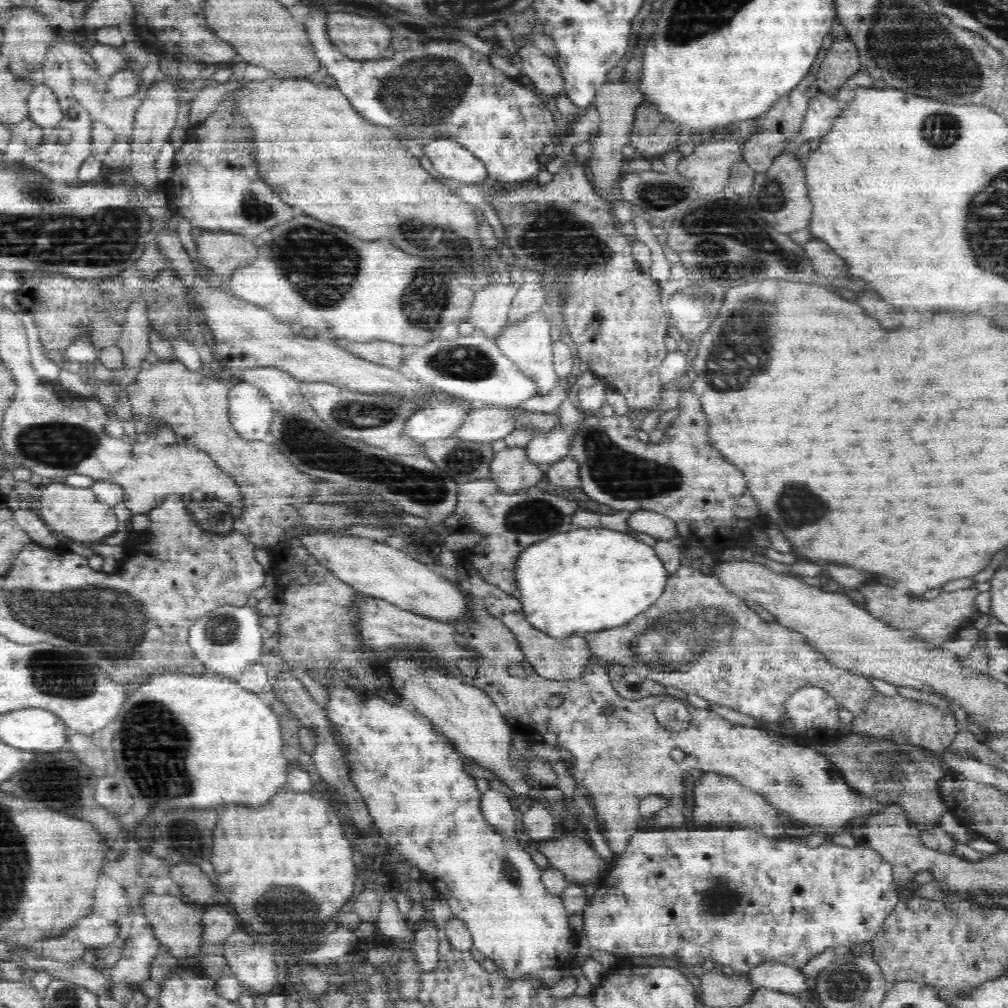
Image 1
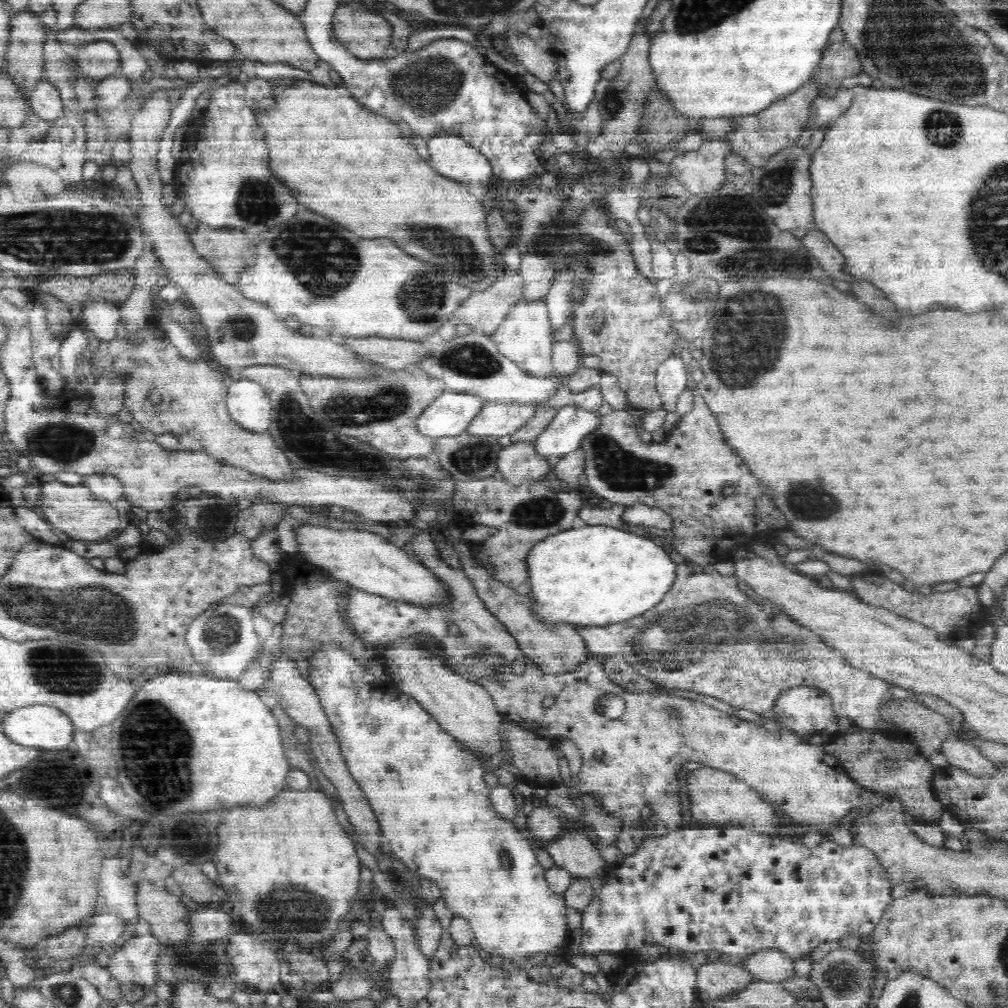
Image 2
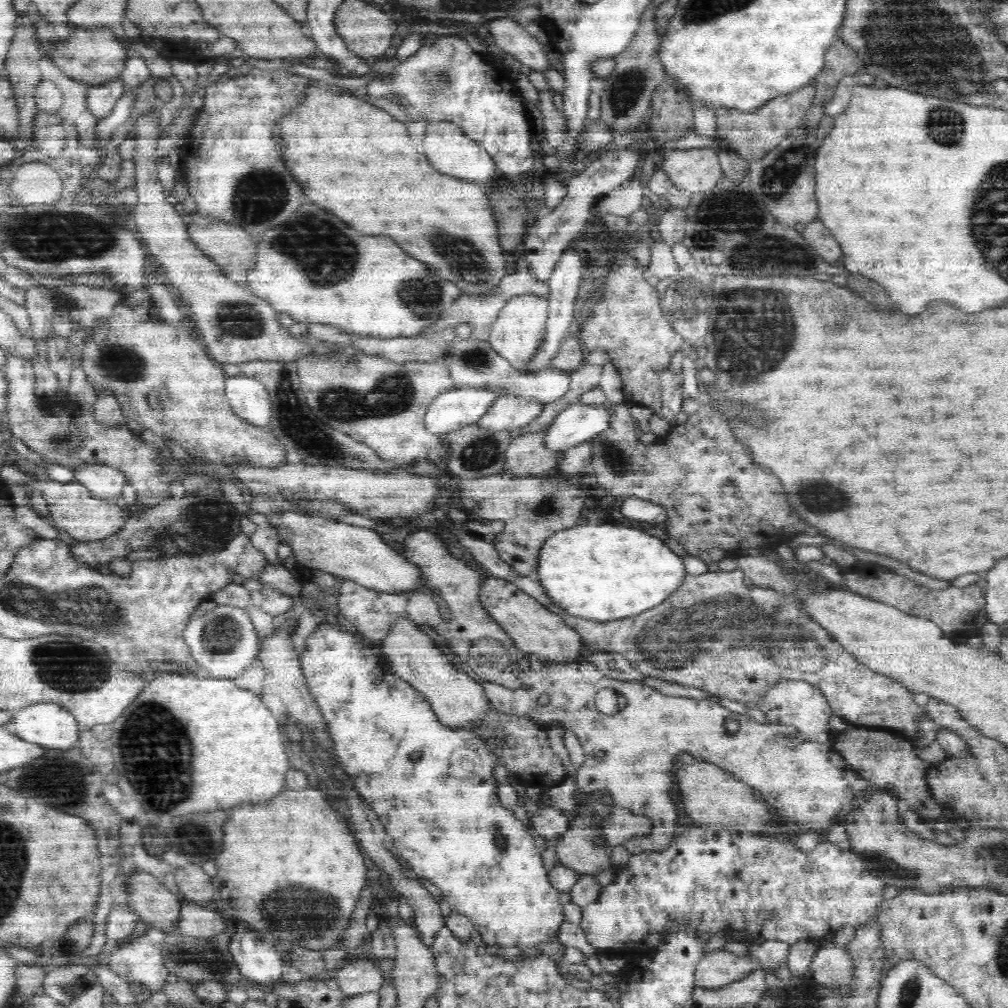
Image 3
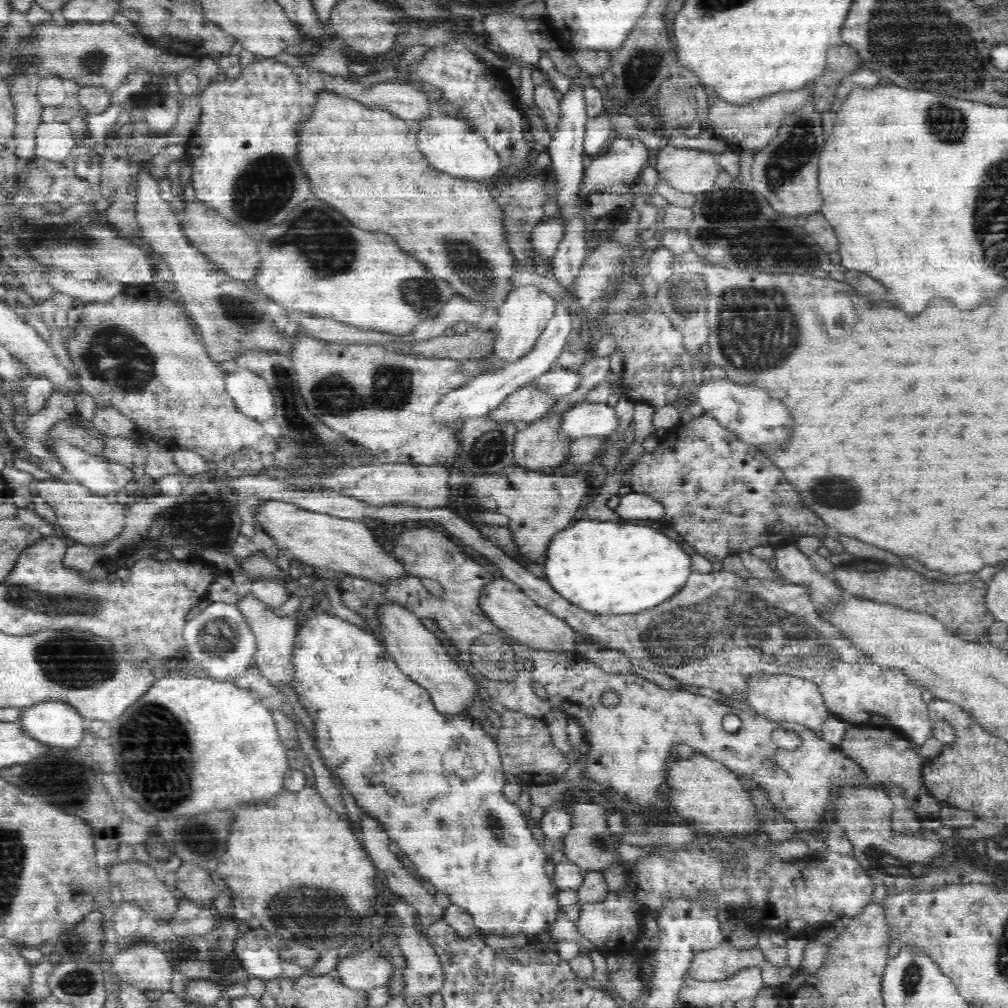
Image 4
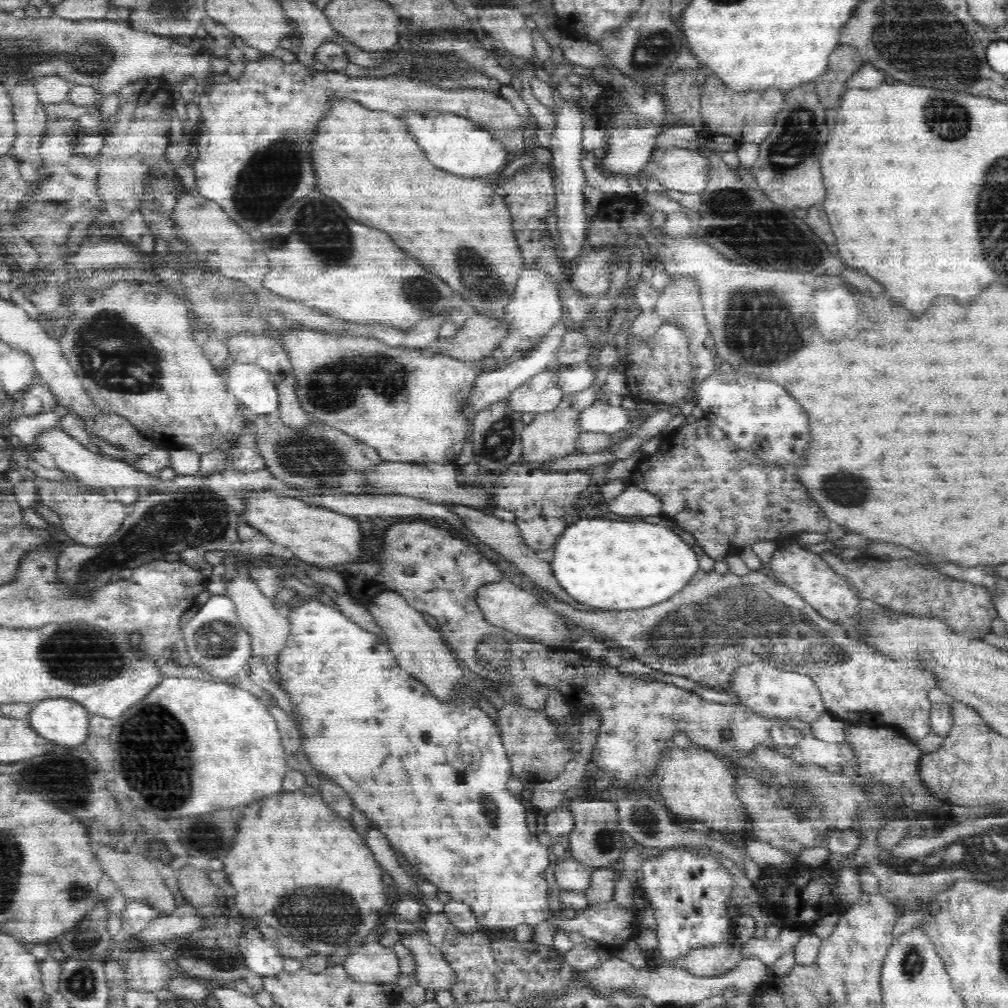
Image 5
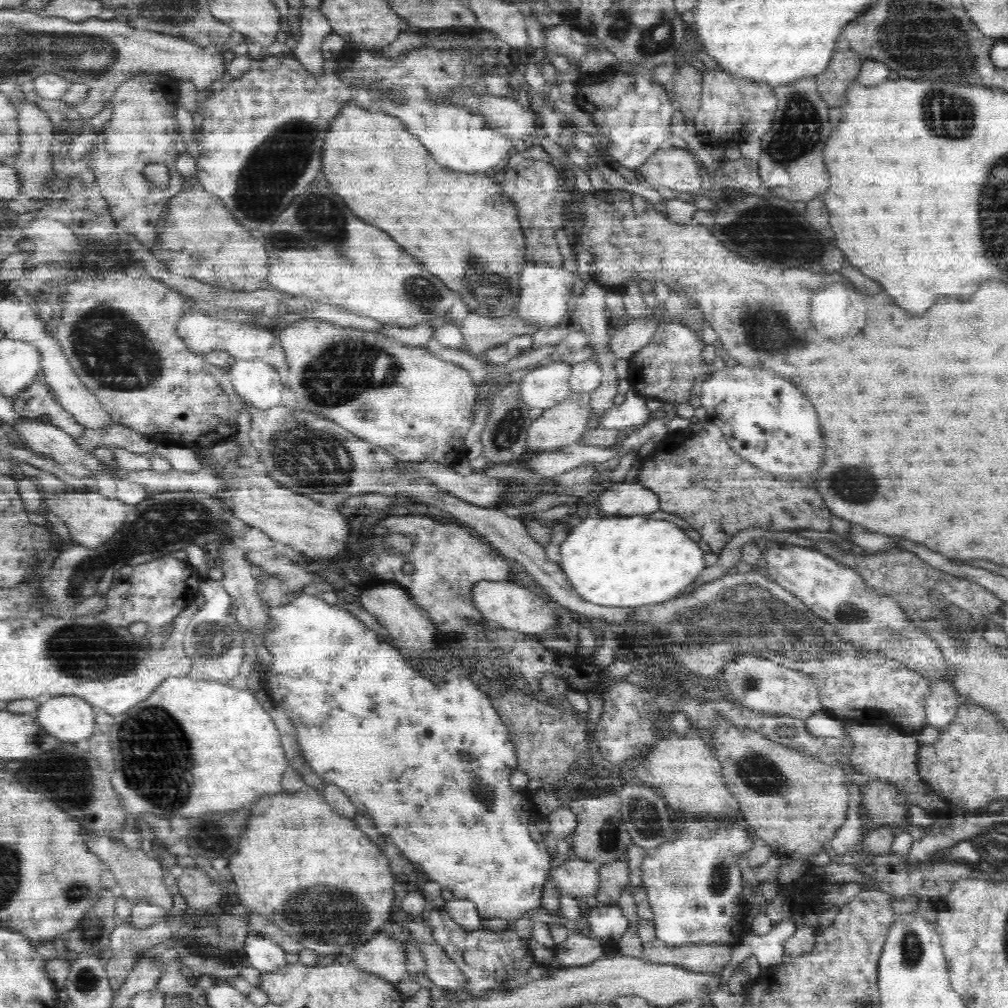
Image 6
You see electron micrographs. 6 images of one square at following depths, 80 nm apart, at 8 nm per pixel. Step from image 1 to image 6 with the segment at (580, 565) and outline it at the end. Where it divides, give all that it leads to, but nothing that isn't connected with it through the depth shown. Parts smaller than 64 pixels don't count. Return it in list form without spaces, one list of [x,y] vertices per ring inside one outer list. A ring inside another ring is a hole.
[[[648,515],[594,516],[594,518],[585,516],[560,544],[562,569],[586,600],[604,606],[618,607],[658,605],[676,597],[708,568],[704,560],[708,548],[702,542],[692,540],[680,526],[668,520],[648,518]]]

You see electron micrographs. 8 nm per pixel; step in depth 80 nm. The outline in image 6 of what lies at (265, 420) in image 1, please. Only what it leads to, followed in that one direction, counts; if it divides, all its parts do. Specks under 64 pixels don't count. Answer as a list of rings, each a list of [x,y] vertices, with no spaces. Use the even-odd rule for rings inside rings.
[[[252,358],[252,360],[236,359],[236,362],[228,369],[234,390],[245,402],[249,402],[249,404],[253,404],[258,408],[270,408],[270,406],[280,405],[282,392],[287,387],[286,380],[282,377],[284,372],[278,371],[278,368],[261,358]]]

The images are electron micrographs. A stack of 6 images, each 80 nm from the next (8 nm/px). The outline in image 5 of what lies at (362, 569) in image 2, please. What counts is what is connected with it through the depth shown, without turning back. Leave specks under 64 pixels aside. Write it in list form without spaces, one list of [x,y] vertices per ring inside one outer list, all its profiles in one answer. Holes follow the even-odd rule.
[[[260,486],[258,491],[247,488],[240,492],[239,501],[242,510],[238,513],[238,520],[254,526],[272,542],[287,546],[296,557],[308,563],[328,568],[354,563],[363,557],[361,531],[349,515],[306,503],[306,500],[286,495],[286,492],[274,491],[272,486]]]

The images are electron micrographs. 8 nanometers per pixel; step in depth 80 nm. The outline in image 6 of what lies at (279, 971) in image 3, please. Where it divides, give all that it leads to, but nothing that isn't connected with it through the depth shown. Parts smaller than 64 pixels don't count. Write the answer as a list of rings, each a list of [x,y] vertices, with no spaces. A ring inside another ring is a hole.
[[[252,933],[246,940],[249,963],[264,973],[278,971],[288,962],[286,960],[287,951],[276,946],[272,941],[270,938],[260,936],[257,933]]]

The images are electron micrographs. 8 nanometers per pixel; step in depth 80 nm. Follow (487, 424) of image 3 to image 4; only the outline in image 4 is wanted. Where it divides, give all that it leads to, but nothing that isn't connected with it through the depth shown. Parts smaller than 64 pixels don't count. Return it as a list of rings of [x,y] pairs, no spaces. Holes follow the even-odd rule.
[[[535,379],[510,394],[491,412],[491,416],[498,421],[524,421],[530,424],[548,414],[559,400],[547,388],[541,388]]]

